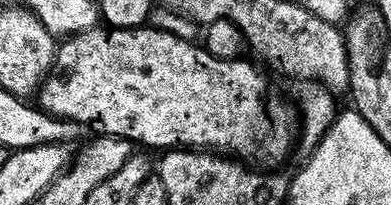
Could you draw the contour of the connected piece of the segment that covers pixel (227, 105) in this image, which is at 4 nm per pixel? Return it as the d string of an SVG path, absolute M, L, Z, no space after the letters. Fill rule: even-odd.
M95 25L89 31L79 31L78 34L69 36L66 43L54 52L54 64L50 72L42 80L41 87L36 92L36 103L46 114L59 119L71 119L73 123L82 124L83 128L95 127L95 132L104 135L117 135L120 139L129 139L131 144L143 143L146 147L162 147L161 149L217 149L223 156L233 157L247 165L258 169L278 169L282 162L290 155L290 150L296 147L300 139L300 116L293 102L286 103L286 99L270 87L266 75L257 71L246 57L236 59L217 59L212 53L206 51L205 46L189 39L181 39L172 33L164 33L153 25L140 27L107 27Z

